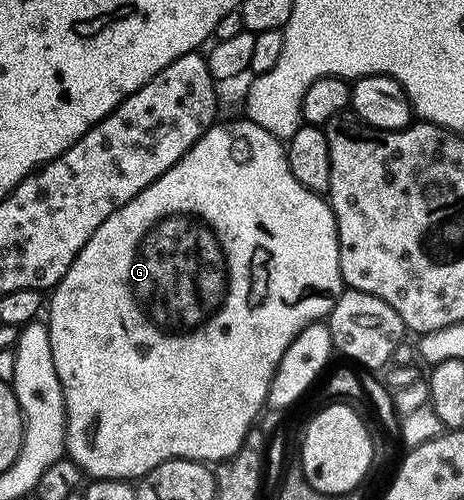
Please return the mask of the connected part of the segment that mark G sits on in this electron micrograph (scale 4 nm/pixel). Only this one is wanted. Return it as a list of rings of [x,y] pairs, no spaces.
[[[242,120],[242,122],[220,122],[218,121],[210,126],[203,137],[170,170],[163,172],[163,176],[159,176],[159,180],[155,180],[150,186],[143,188],[143,192],[139,192],[139,196],[135,196],[130,202],[123,204],[123,208],[111,212],[111,216],[107,216],[107,220],[103,220],[103,224],[99,224],[99,228],[95,228],[91,240],[87,240],[87,244],[83,244],[79,256],[75,256],[75,260],[71,264],[69,271],[63,276],[63,280],[52,287],[51,295],[53,294],[53,299],[50,302],[48,299],[47,302],[47,314],[49,310],[47,325],[49,327],[49,339],[51,340],[51,356],[55,360],[55,372],[59,376],[59,384],[65,397],[65,433],[63,441],[69,445],[69,450],[67,450],[68,457],[72,458],[74,464],[88,475],[90,479],[120,478],[122,480],[140,480],[145,475],[151,473],[159,464],[170,462],[173,458],[192,458],[194,462],[217,464],[231,457],[243,444],[245,435],[254,429],[256,422],[253,421],[256,420],[257,413],[261,410],[261,405],[263,407],[266,405],[269,397],[269,385],[275,376],[279,360],[283,360],[283,352],[287,352],[291,340],[295,340],[297,333],[303,328],[307,328],[307,324],[328,319],[329,312],[335,308],[335,304],[341,295],[341,290],[339,289],[339,267],[337,264],[337,259],[339,258],[337,217],[333,215],[333,207],[329,205],[322,195],[303,188],[303,184],[299,184],[299,180],[295,180],[295,176],[291,176],[291,168],[287,164],[287,156],[285,155],[282,139],[271,136],[271,132],[259,128],[259,124],[248,120]]]

